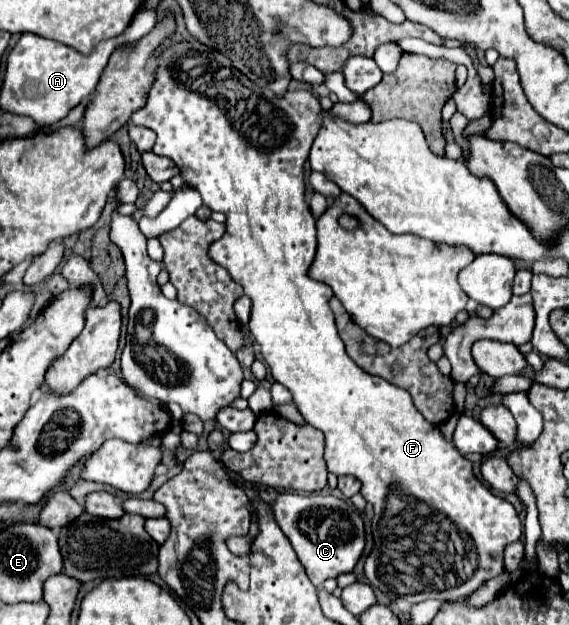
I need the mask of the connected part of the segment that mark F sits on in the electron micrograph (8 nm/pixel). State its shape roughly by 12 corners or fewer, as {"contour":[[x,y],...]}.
{"contour":[[195,42],[147,106],[275,382],[375,506],[365,578],[453,602],[513,504],[367,374],[311,280],[321,108]]}

